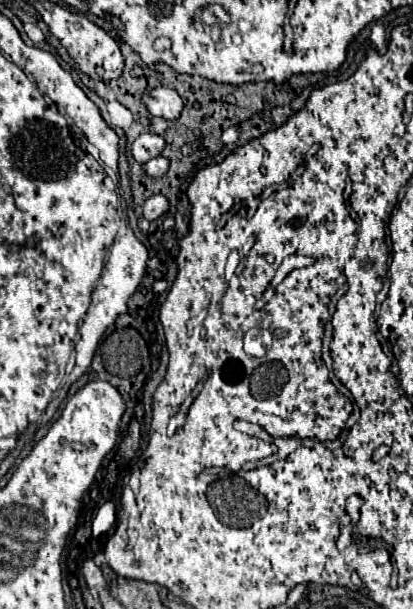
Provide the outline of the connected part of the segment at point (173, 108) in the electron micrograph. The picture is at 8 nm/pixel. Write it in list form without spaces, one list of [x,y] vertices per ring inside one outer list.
[[[165,86],[146,91],[142,102],[152,117],[163,117],[167,121],[178,119],[184,107],[180,95]]]

